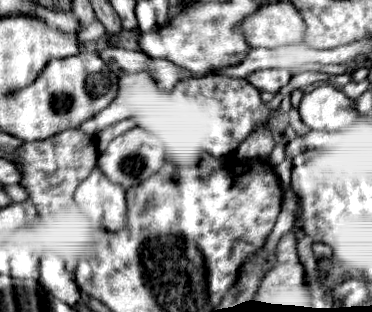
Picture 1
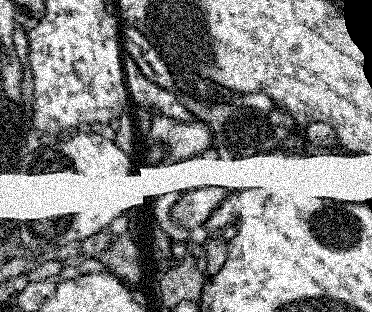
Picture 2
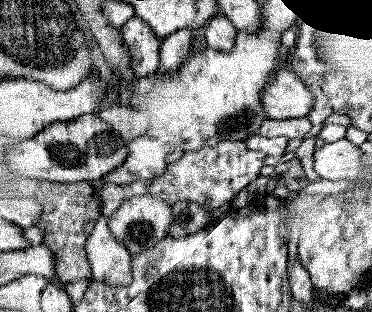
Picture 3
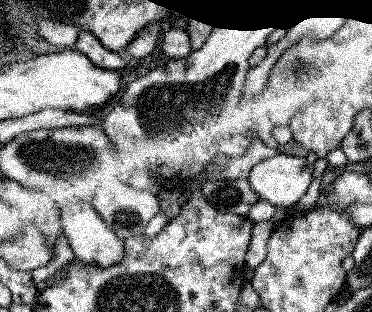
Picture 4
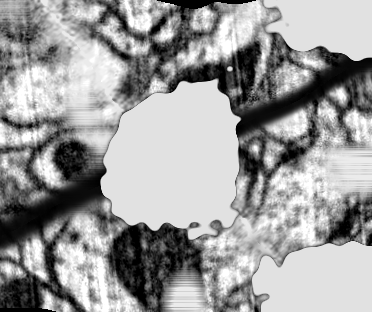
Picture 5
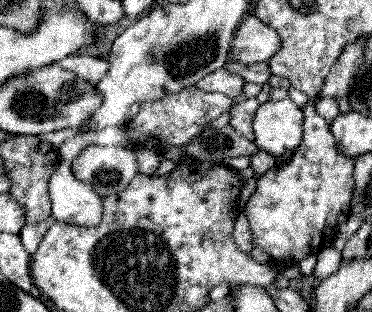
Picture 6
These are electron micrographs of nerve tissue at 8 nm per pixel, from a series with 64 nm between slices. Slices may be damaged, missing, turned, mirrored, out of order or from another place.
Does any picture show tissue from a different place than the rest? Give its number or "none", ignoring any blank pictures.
2

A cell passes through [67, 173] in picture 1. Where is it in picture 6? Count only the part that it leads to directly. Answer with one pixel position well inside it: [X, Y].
[30, 161]

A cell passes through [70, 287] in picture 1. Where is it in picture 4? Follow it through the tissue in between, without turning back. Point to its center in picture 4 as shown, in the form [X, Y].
[24, 290]

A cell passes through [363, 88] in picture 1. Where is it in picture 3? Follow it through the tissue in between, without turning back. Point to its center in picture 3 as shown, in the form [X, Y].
[344, 237]

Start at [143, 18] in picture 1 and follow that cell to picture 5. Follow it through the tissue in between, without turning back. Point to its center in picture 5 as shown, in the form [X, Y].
[168, 30]

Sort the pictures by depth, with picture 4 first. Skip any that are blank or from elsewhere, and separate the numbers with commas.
4, 5, 6, 3, 1

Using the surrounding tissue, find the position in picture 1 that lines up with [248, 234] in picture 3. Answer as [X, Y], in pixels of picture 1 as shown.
[232, 198]

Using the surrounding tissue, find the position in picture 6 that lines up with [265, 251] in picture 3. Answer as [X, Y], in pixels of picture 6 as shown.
[210, 219]

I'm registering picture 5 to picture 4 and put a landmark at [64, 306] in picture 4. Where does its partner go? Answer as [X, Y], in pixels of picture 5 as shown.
[78, 263]

